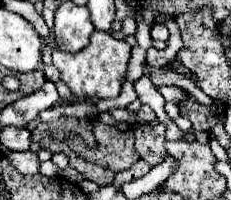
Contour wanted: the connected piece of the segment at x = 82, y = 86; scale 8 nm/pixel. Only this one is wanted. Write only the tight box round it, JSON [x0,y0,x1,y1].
[52,31,132,99]

